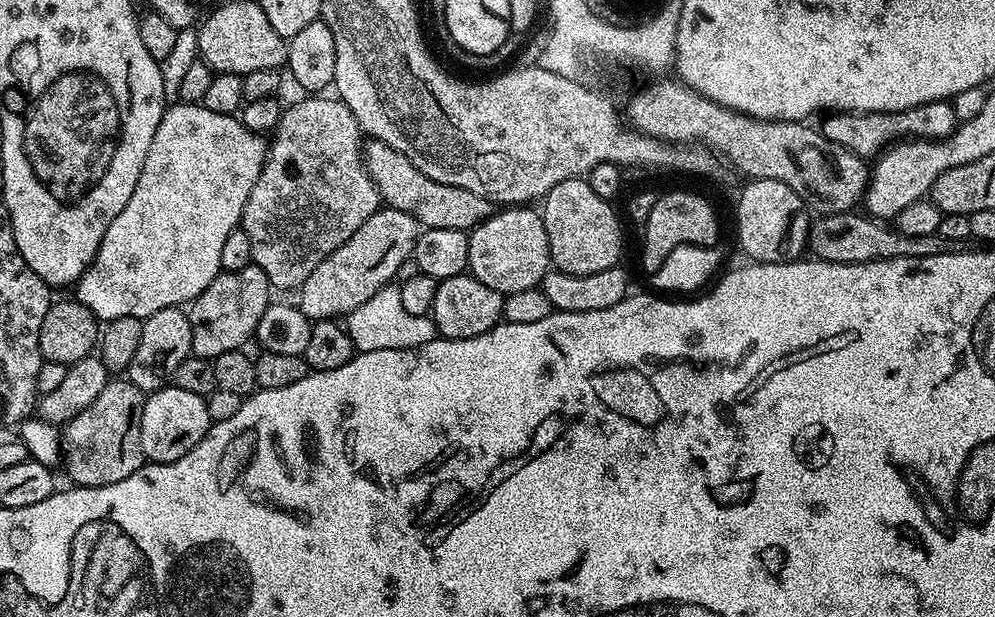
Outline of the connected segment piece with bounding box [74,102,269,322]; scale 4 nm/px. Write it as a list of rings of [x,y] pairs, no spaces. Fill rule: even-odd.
[[[183,102],[169,103],[162,114],[162,122],[158,122],[158,130],[154,130],[154,142],[150,142],[150,150],[146,150],[146,162],[142,162],[142,174],[138,174],[138,186],[134,186],[134,194],[130,194],[130,202],[122,206],[122,214],[110,222],[110,230],[102,238],[92,265],[80,275],[74,285],[75,299],[86,305],[95,314],[97,321],[107,322],[123,316],[138,316],[147,318],[163,308],[174,308],[187,305],[195,300],[214,278],[220,275],[222,269],[222,246],[226,237],[240,224],[240,215],[244,212],[246,198],[250,198],[250,190],[254,190],[254,182],[258,182],[258,174],[262,170],[265,158],[268,157],[269,141],[263,135],[251,132],[235,115],[218,114],[205,108],[203,103],[185,104]]]

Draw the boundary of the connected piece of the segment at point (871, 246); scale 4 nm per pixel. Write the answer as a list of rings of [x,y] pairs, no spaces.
[[[827,213],[811,223],[808,233],[808,248],[815,259],[832,261],[835,264],[861,264],[872,260],[889,260],[894,257],[937,257],[938,254],[956,253],[962,245],[934,235],[904,235],[895,227],[875,219],[851,213]]]

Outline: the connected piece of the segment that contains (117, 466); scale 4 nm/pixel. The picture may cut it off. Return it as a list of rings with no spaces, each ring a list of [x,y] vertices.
[[[126,378],[109,379],[108,385],[60,433],[62,468],[73,485],[82,488],[110,486],[130,478],[145,463],[142,450],[142,410],[146,394]]]

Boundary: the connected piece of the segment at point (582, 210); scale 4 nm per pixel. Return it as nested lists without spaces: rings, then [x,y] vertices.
[[[577,178],[558,182],[543,197],[542,215],[546,226],[546,238],[550,242],[551,267],[566,274],[598,274],[598,270],[610,270],[621,263],[620,255],[624,252],[624,232],[620,229],[620,220],[616,217],[613,201],[598,198],[590,190],[587,179]]]

